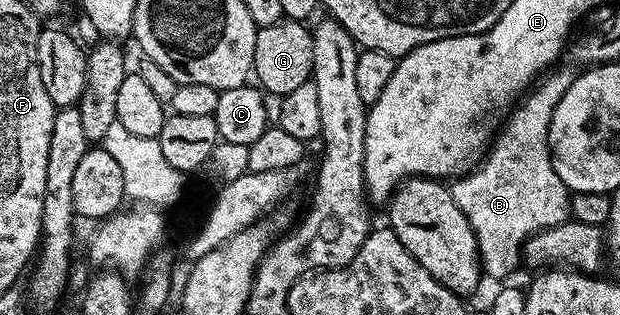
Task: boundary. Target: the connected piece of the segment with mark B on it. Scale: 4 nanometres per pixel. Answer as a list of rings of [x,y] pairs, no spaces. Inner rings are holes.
[[[571,65],[565,66],[564,69],[559,68],[554,68],[547,75],[549,77],[544,76],[510,110],[511,118],[504,123],[500,133],[498,130],[494,134],[483,160],[470,173],[450,182],[449,188],[457,207],[465,211],[465,219],[469,219],[469,227],[473,227],[473,235],[477,239],[479,248],[479,264],[486,276],[487,273],[491,277],[509,276],[515,268],[520,268],[523,245],[533,234],[539,233],[542,229],[563,225],[572,216],[573,194],[565,187],[565,183],[561,183],[561,175],[557,175],[553,167],[551,149],[547,145],[549,123],[553,123],[553,111],[557,111],[557,103],[561,103],[561,95],[565,95],[565,91],[573,87],[577,76],[577,69]]]

